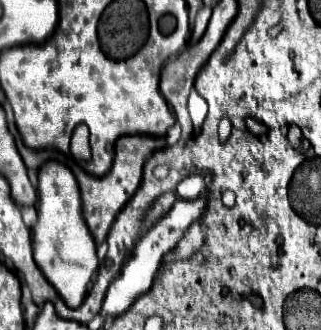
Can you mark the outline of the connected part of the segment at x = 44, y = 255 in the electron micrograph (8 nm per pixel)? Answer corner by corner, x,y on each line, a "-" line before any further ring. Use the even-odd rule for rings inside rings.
48,161
40,167
38,173
38,193
40,193
36,203
38,221
32,229
34,261
48,279
48,283
64,299
64,303
70,309
76,309
82,303
88,285
92,283
100,265
96,257
96,243
82,217
82,199
78,181
66,165
58,161

